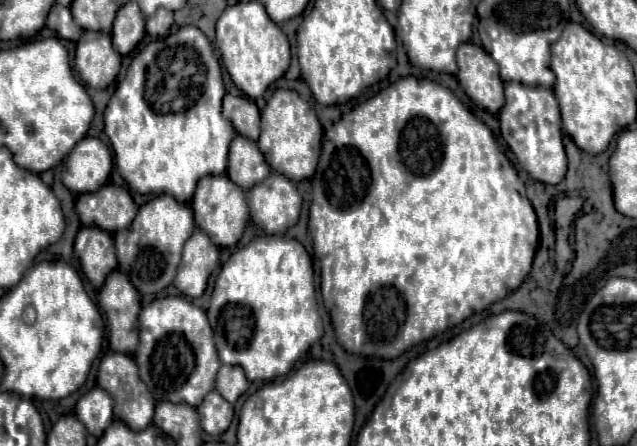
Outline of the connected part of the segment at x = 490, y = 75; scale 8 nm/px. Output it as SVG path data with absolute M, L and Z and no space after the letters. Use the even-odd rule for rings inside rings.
M462 43L458 47L458 83L464 93L482 109L496 113L504 105L504 89L502 79L498 75L498 65L490 59L490 55L474 45Z

